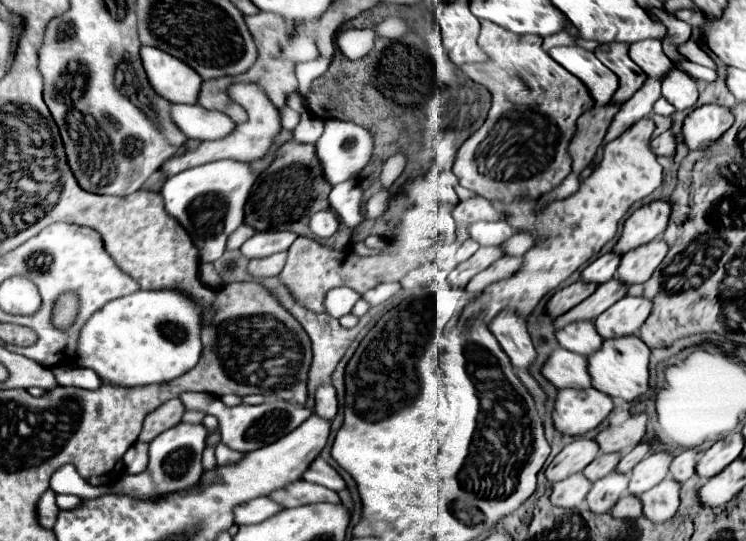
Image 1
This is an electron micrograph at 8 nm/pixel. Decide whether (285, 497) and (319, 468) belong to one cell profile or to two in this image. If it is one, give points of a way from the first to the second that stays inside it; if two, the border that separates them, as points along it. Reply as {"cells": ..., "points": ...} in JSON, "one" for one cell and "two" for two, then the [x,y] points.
{"cells":"two","points":[[302,479],[313,484],[320,484],[338,493]]}

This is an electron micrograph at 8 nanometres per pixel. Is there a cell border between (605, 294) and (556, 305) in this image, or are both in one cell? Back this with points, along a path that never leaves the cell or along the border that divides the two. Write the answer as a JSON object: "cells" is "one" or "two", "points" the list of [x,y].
{"cells":"two","points":[[554,319],[565,315],[565,312],[577,306],[579,302],[586,300],[598,288],[598,285]]}

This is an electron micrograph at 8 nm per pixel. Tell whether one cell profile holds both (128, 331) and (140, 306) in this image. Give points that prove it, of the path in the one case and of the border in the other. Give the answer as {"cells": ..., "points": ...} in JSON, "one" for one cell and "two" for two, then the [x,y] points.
{"cells":"one","points":[[137,319]]}

